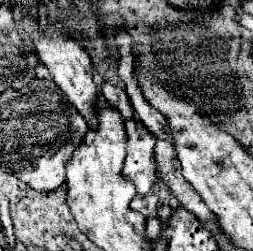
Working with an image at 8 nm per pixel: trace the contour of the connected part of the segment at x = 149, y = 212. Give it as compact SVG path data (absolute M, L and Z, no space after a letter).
M149 195L147 197L147 201L141 201L139 203L139 209L137 211L141 211L141 215L145 215L145 219L149 219L149 217L155 217L157 215L157 197L155 195Z

